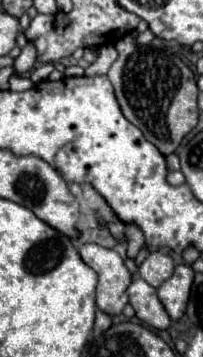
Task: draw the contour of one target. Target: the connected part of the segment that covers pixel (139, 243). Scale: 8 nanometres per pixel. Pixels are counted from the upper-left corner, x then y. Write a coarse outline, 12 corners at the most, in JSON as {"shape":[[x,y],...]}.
{"shape":[[126,224],[127,257],[135,258],[144,246],[144,234],[136,224]]}

